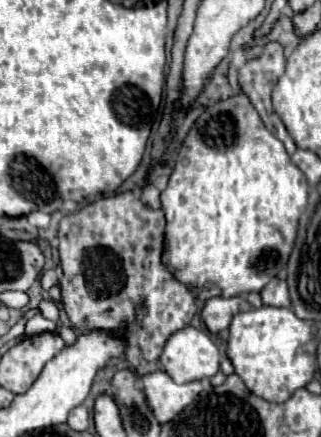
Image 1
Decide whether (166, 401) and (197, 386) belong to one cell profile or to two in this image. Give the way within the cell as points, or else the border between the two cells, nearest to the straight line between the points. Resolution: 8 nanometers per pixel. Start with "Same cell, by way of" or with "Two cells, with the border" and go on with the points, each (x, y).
Same cell, by way of (171, 396)

